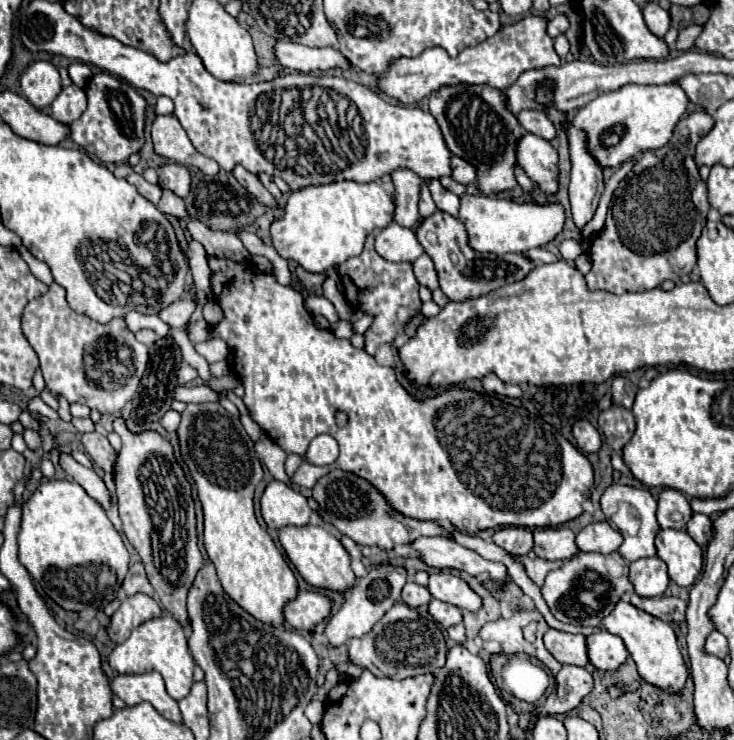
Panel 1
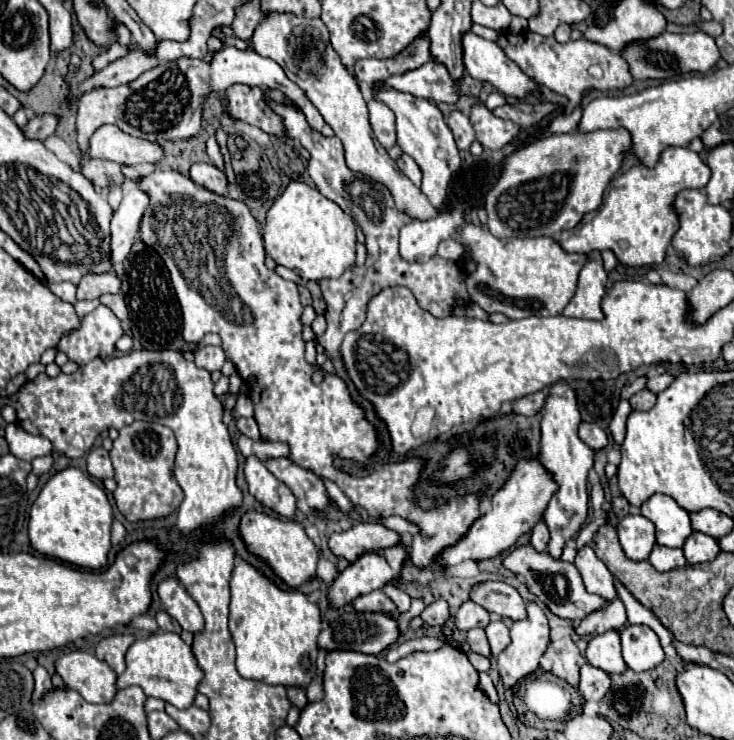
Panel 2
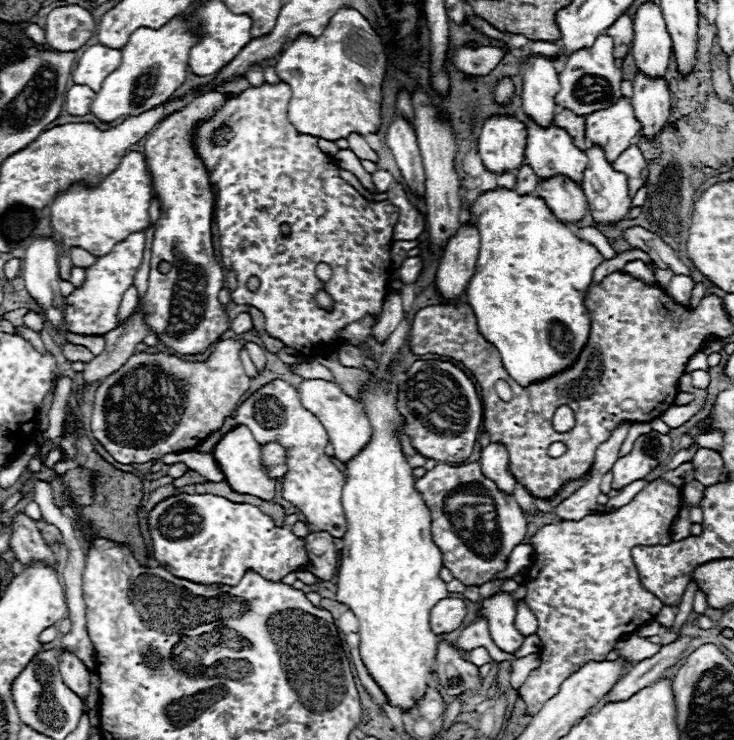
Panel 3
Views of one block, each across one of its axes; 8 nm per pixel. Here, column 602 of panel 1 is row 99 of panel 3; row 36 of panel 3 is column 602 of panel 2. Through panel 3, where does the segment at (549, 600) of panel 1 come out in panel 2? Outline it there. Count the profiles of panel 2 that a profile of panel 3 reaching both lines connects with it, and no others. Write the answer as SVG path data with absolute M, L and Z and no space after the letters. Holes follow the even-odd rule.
M522 546L516 548L512 554L506 556L504 566L508 570L512 570L518 576L524 576L528 590L540 600L544 602L552 614L556 614L558 618L568 618L572 622L580 622L584 620L588 614L596 612L596 610L604 610L606 608L606 600L600 596L592 596L586 592L582 578L576 570L574 564L570 562L562 562L562 560L554 560L550 558L546 552L538 554L536 550L532 550L532 546Z

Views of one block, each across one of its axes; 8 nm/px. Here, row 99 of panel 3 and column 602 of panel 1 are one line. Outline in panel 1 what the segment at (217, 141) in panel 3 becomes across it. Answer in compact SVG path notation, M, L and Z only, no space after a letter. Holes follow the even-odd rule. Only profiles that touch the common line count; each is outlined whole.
M708 112L688 114L676 124L668 144L658 150L644 152L642 158L632 168L632 172L628 174L628 178L624 178L618 184L608 208L606 224L590 248L592 270L586 274L586 284L590 290L606 290L612 294L642 292L658 288L664 280L678 282L680 276L692 272L696 264L696 240L702 232L706 212L710 208L706 198L706 184L700 182L698 166L694 162L694 148L696 142L712 130L712 126L714 118Z

